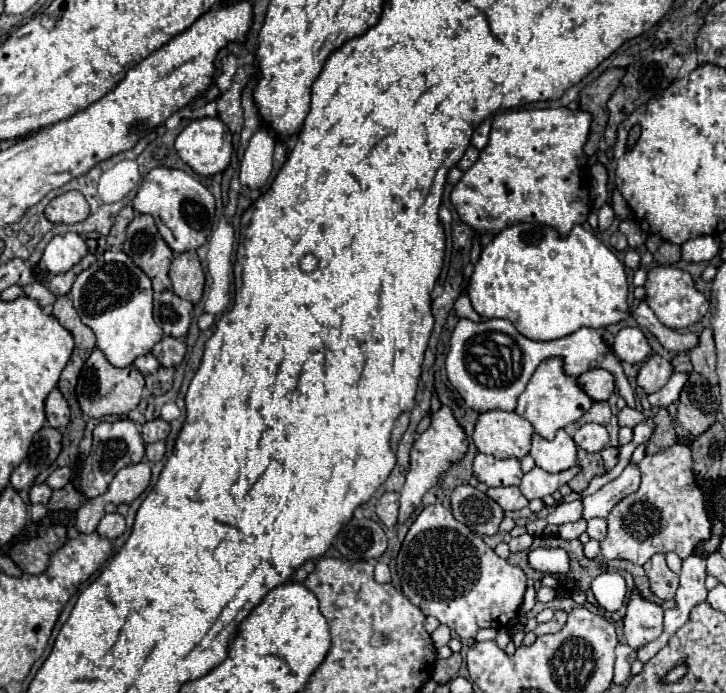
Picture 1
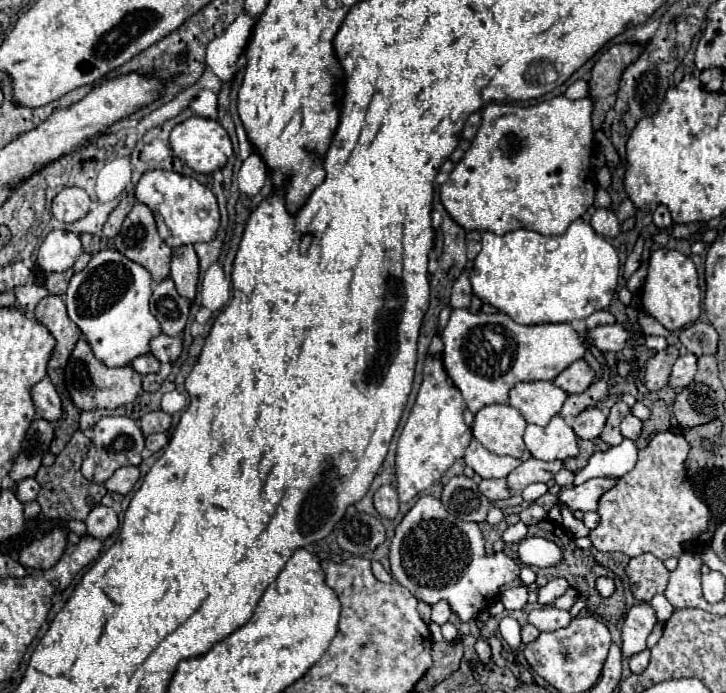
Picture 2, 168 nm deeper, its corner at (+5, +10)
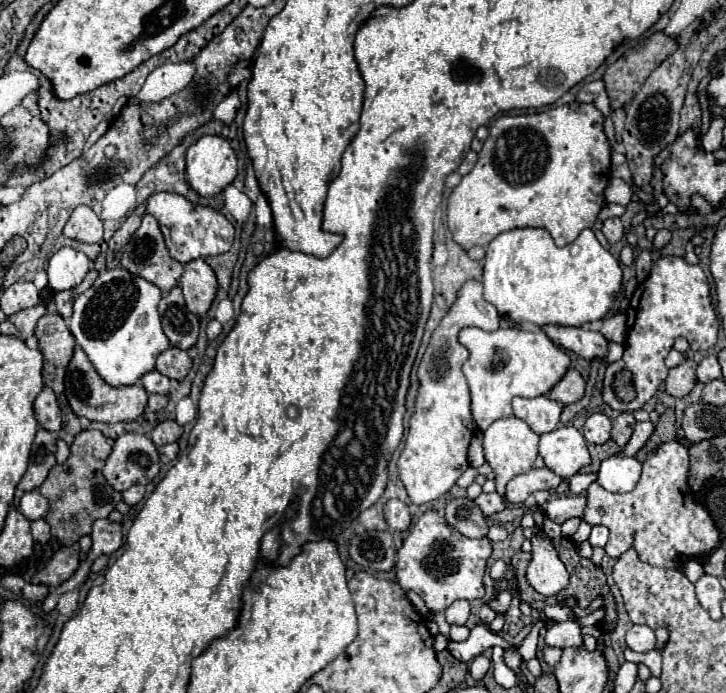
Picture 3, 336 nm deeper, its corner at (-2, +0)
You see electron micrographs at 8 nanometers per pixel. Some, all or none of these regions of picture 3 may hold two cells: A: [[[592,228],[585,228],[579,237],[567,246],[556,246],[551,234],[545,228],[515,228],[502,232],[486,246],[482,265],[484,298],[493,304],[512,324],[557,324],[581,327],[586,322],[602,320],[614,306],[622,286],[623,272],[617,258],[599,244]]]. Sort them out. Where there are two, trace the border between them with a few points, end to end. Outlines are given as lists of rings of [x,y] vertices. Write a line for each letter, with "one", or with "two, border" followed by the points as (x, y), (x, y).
A: one

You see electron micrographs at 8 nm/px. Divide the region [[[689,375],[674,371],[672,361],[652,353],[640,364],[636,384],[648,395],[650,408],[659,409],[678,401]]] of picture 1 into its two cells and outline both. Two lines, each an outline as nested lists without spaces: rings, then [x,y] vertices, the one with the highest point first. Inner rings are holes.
[[[652,353],[640,364],[636,384],[643,388],[647,395],[654,394],[667,384],[673,373],[672,361]]]
[[[674,371],[673,375],[667,381],[667,384],[654,394],[648,395],[648,402],[651,409],[659,409],[659,407],[668,407],[678,401],[678,398],[687,383],[690,373]]]

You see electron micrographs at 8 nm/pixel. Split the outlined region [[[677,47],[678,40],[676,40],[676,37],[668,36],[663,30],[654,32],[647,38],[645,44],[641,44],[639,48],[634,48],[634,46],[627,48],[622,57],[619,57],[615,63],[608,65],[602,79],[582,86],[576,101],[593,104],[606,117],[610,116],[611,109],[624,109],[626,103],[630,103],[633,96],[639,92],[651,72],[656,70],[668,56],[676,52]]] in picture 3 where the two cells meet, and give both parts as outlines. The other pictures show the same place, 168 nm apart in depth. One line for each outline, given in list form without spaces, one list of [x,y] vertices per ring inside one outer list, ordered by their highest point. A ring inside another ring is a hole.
[[[663,30],[661,32],[657,31],[647,38],[645,44],[641,44],[639,48],[634,48],[634,46],[627,48],[622,57],[619,57],[615,63],[608,65],[602,79],[606,86],[612,110],[624,109],[626,103],[630,103],[633,96],[639,92],[651,72],[656,70],[668,56],[676,52],[677,47],[678,40],[676,40],[676,37],[668,36]]]
[[[603,79],[595,80],[582,86],[576,101],[593,104],[603,115],[610,116],[612,108]]]

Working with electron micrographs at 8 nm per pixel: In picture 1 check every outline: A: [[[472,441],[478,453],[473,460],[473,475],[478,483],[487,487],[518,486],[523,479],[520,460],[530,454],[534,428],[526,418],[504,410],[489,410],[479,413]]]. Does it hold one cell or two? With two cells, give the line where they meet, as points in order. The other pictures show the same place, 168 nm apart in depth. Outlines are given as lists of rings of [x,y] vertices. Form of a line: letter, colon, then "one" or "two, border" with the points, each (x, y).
A: two, border (478, 452), (481, 451), (501, 459), (512, 457), (519, 461)

